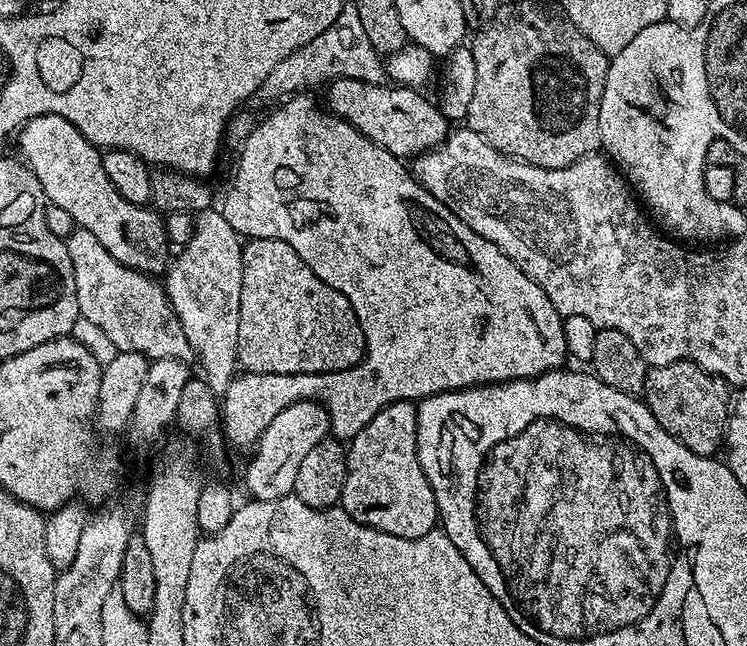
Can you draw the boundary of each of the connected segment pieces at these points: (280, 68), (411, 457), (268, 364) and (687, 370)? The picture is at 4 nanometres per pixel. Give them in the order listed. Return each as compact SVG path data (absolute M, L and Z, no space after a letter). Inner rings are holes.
M349 2L342 8L334 22L326 30L322 30L313 41L282 58L273 67L262 85L252 95L251 103L271 105L274 101L285 99L290 95L310 90L312 86L323 82L331 82L340 78L354 78L366 84L383 84L387 81L387 67L383 57L374 50L359 20L358 8L354 2Z
M399 400L387 404L347 445L346 482L342 486L339 507L354 522L394 534L398 538L422 538L438 524L434 490L422 474L416 445L416 404Z
M274 238L249 239L243 245L242 256L242 290L241 290L241 321L238 329L238 344L236 363L245 372L257 372L258 374L314 374L319 377L321 372L341 372L347 368L353 368L359 364L364 356L364 335L360 320L354 314L354 306L346 298L346 294L338 294L334 286L326 286L306 262L302 262L300 255L294 250L294 246L286 246L286 242Z
M679 360L666 366L649 367L642 393L649 410L662 427L682 446L699 456L715 457L721 451L728 431L730 385L721 376L711 376L693 360Z

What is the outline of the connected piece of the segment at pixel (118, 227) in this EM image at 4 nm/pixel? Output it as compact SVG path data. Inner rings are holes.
M52 112L38 114L28 121L23 128L19 129L20 152L25 164L42 182L44 198L48 204L57 204L66 210L73 218L76 226L90 230L106 250L122 266L130 266L134 270L145 274L160 274L165 271L165 267L170 259L168 252L168 232L164 229L161 213L151 206L126 202L118 190L114 190L114 182L106 178L106 170L102 170L102 152L96 148L88 139L83 136L78 129L66 118L55 116Z

